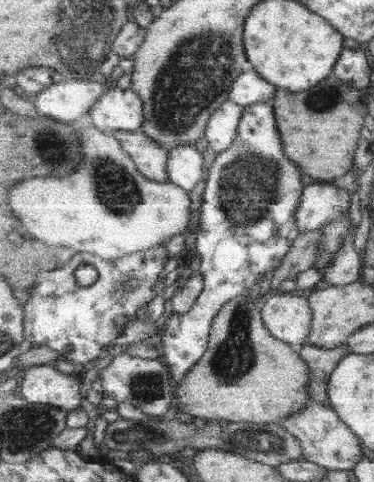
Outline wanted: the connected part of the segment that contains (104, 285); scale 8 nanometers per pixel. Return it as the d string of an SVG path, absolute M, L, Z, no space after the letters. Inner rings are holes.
M167 245L127 254L116 262L104 260L104 258L88 254L88 252L80 252L72 258L70 266L60 268L60 270L52 270L52 272L42 271L42 274L37 276L37 283L29 291L30 298L24 305L25 340L55 350L59 359L70 361L76 364L78 368L92 364L96 358L105 355L104 347L114 346L114 340L118 336L122 336L122 332L126 330L126 324L136 320L138 310L148 308L148 304L158 296L154 291L154 284L160 280L160 274L164 272L167 256ZM82 264L90 264L97 270L98 278L94 284L80 286L76 282L74 272Z

